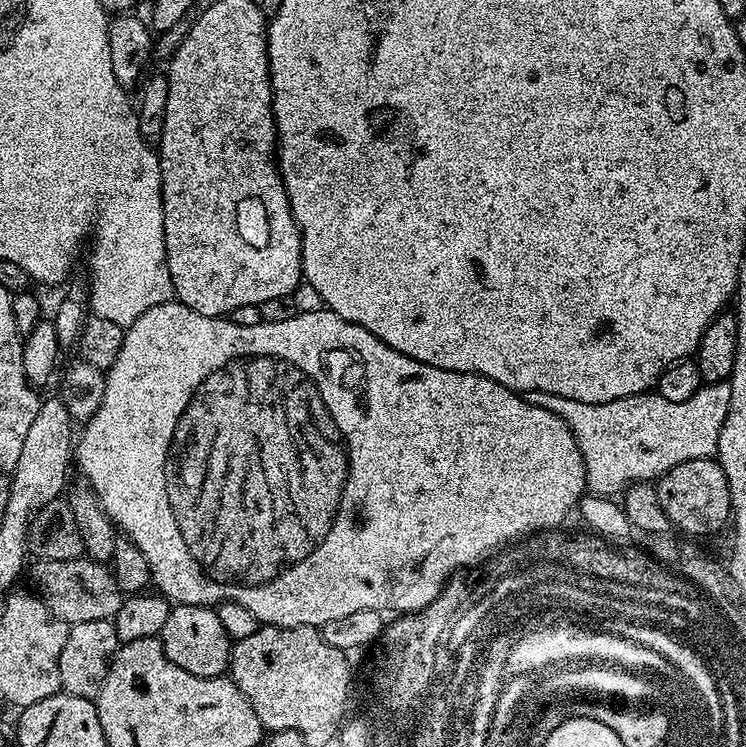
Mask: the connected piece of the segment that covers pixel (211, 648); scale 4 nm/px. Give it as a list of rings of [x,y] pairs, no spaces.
[[[175,605],[169,611],[166,626],[162,626],[158,639],[164,647],[164,656],[190,674],[223,676],[229,671],[233,641],[229,640],[226,630],[222,630],[222,622],[218,622],[218,614],[211,607]]]

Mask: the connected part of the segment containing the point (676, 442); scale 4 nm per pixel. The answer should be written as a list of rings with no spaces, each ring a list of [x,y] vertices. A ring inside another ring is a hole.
[[[730,382],[701,385],[698,393],[686,402],[667,401],[655,390],[606,403],[575,401],[545,391],[528,391],[524,397],[528,404],[550,410],[552,414],[562,418],[568,429],[575,434],[575,441],[578,442],[586,469],[587,491],[594,496],[616,498],[627,489],[628,485],[655,481],[682,462],[710,460],[715,457],[718,438],[725,424],[726,414],[729,413]]]

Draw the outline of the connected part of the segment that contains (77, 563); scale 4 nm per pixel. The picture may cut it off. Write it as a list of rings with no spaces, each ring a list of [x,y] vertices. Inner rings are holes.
[[[87,558],[66,562],[36,560],[33,565],[32,580],[36,583],[35,591],[56,619],[71,626],[78,622],[111,620],[118,614],[125,595],[112,576],[111,567]]]

